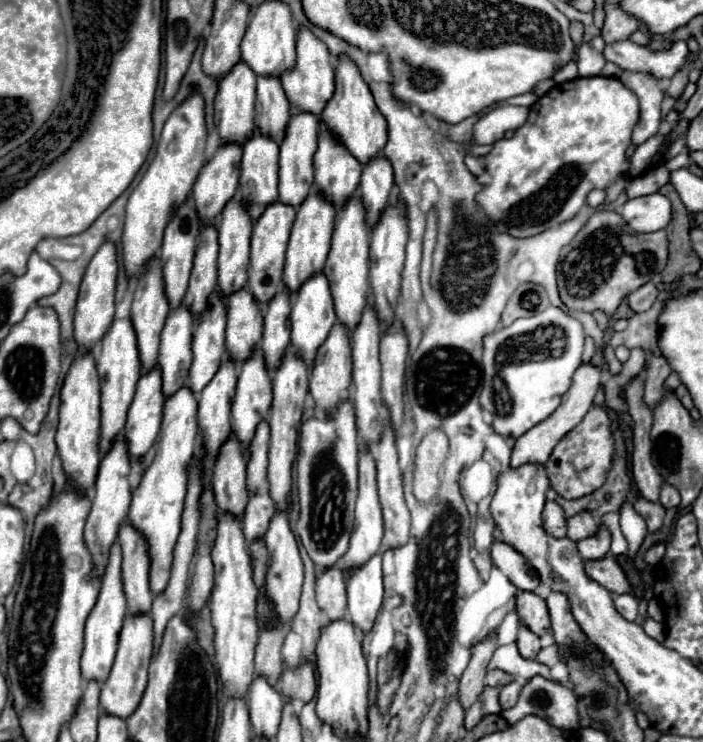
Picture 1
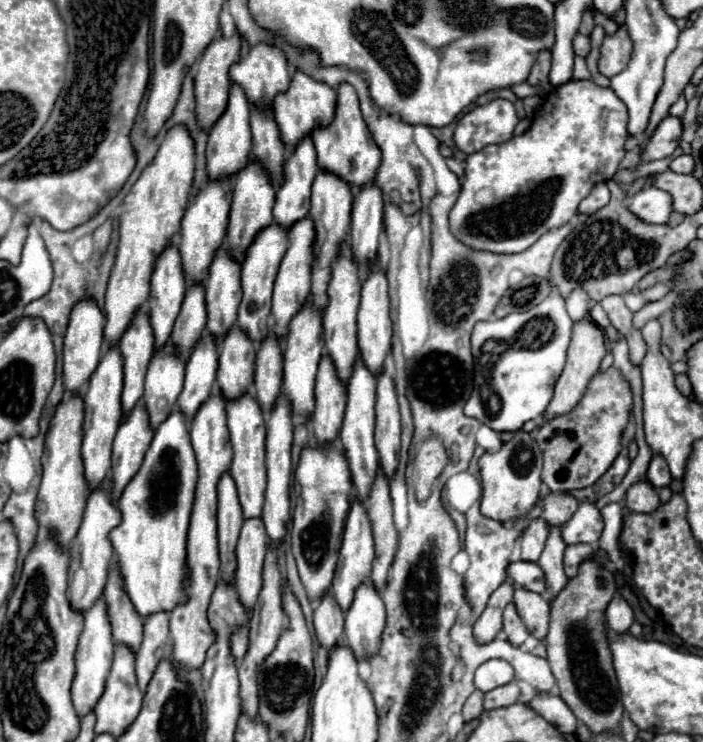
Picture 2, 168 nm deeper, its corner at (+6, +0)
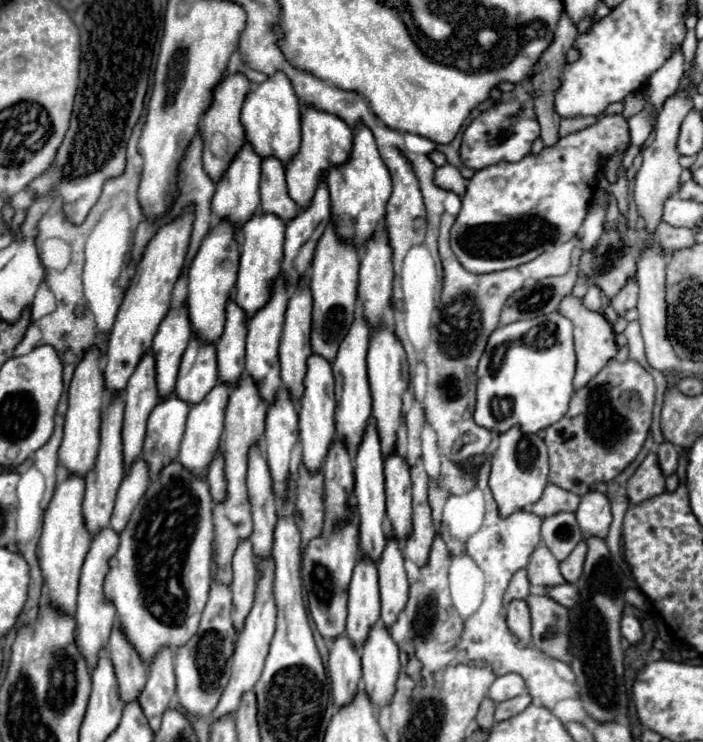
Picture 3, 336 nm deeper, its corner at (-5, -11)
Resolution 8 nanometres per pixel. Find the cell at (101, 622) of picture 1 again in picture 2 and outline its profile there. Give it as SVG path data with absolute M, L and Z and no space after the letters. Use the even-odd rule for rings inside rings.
M97 600L97 608L93 608L93 612L85 614L85 626L79 640L75 664L77 664L77 672L75 672L71 694L73 694L75 712L79 718L83 718L89 712L93 712L95 704L99 702L105 690L105 680L113 664L113 640L109 640L109 620L105 620L105 608L101 608L101 600Z

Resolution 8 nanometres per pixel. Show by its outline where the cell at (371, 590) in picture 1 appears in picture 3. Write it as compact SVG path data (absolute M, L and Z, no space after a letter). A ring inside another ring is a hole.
M376 623L362 645L362 685L376 707L390 703L398 671L398 645L390 629Z

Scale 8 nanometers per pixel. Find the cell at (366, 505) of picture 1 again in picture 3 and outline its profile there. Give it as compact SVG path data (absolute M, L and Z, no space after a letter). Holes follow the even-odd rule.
M362 555L354 567L352 581L348 585L348 623L346 635L356 647L362 647L370 627L380 621L380 591L378 591L378 567Z

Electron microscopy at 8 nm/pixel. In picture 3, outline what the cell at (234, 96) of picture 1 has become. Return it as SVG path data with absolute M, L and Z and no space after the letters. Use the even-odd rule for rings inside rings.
M244 141L242 149L236 153L220 181L216 183L216 193L212 199L212 211L218 219L232 219L236 227L242 227L260 207L260 195L258 195L258 183L260 183L260 155L254 151L250 141Z

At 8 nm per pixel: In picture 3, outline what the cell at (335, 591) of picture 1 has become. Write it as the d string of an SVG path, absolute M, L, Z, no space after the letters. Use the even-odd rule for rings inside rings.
M338 635L330 645L328 675L332 679L334 703L342 707L358 691L358 683L362 677L360 653L346 635Z

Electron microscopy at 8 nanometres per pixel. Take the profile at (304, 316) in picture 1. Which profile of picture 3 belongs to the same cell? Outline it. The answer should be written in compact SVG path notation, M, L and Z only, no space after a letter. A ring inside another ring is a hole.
M312 353L308 357L308 371L304 377L304 393L300 397L300 441L304 447L304 465L310 473L322 467L322 459L328 453L328 447L334 439L334 379L332 379L332 363L322 355Z

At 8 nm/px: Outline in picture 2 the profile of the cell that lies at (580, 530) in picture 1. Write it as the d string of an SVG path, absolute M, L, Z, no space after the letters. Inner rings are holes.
M549 492L545 498L539 500L539 504L543 508L541 518L547 524L563 526L565 520L569 520L569 516L573 516L579 502L567 492Z

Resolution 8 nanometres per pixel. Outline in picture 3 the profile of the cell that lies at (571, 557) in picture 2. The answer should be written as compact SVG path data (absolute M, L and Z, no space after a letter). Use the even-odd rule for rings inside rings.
M582 541L566 561L560 563L560 571L562 571L562 577L568 581L568 583L576 583L578 577L582 575L582 567L584 567L584 559L586 559L586 543Z

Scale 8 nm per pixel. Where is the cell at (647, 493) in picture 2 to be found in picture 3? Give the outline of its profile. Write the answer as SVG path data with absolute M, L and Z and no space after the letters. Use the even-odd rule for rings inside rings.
M650 453L642 465L636 469L636 473L630 477L630 487L628 487L628 499L636 505L642 501L648 501L656 495L662 495L666 491L664 485L666 477L660 471L658 459L654 453Z

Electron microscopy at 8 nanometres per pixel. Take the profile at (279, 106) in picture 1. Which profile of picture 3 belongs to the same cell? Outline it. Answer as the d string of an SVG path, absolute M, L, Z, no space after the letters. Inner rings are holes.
M276 157L262 159L262 181L260 181L260 199L264 213L276 213L282 219L292 219L300 207L288 195L284 163Z

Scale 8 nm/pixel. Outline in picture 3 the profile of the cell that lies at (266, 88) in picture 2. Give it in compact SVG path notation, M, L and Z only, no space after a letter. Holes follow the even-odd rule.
M276 71L276 75L268 77L256 89L246 95L242 105L242 125L246 129L246 139L252 143L254 151L260 157L274 155L282 163L286 163L300 147L300 101L294 93L290 79Z

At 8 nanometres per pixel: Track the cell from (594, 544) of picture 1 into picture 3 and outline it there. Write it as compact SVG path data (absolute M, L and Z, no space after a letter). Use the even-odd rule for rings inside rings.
M590 491L588 495L582 497L580 507L576 509L576 519L582 529L582 537L608 537L608 529L612 523L612 513L610 513L610 503L606 495L598 491Z

